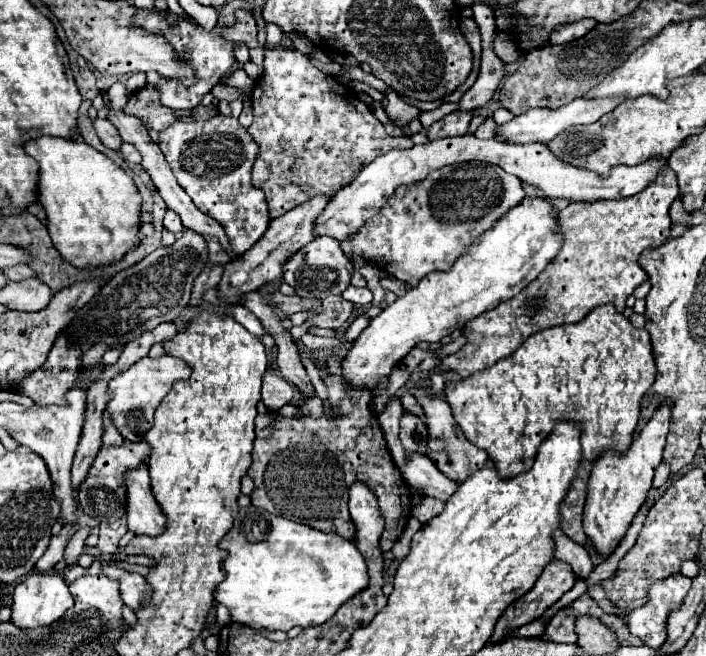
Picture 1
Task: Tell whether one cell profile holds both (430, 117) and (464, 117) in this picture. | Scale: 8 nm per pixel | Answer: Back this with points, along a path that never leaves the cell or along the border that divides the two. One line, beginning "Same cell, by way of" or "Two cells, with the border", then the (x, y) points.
Two cells, with the border (427, 131), (430, 130), (430, 126), (434, 122), (438, 122), (444, 116), (458, 111)

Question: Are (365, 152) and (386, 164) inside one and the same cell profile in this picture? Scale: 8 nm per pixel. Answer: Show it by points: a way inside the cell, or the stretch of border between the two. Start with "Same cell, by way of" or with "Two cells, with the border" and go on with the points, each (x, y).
Two cells, with the border (354, 178), (358, 176), (362, 168), (365, 168), (378, 156), (387, 154), (393, 149), (409, 148)

